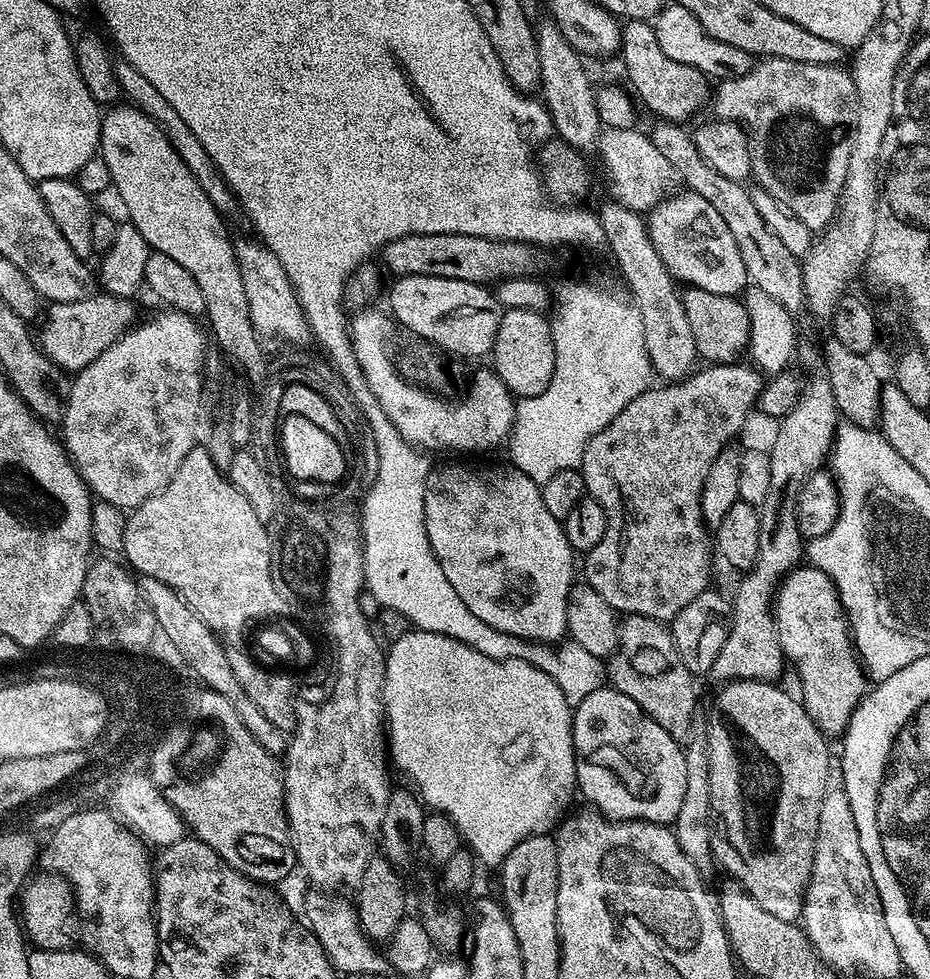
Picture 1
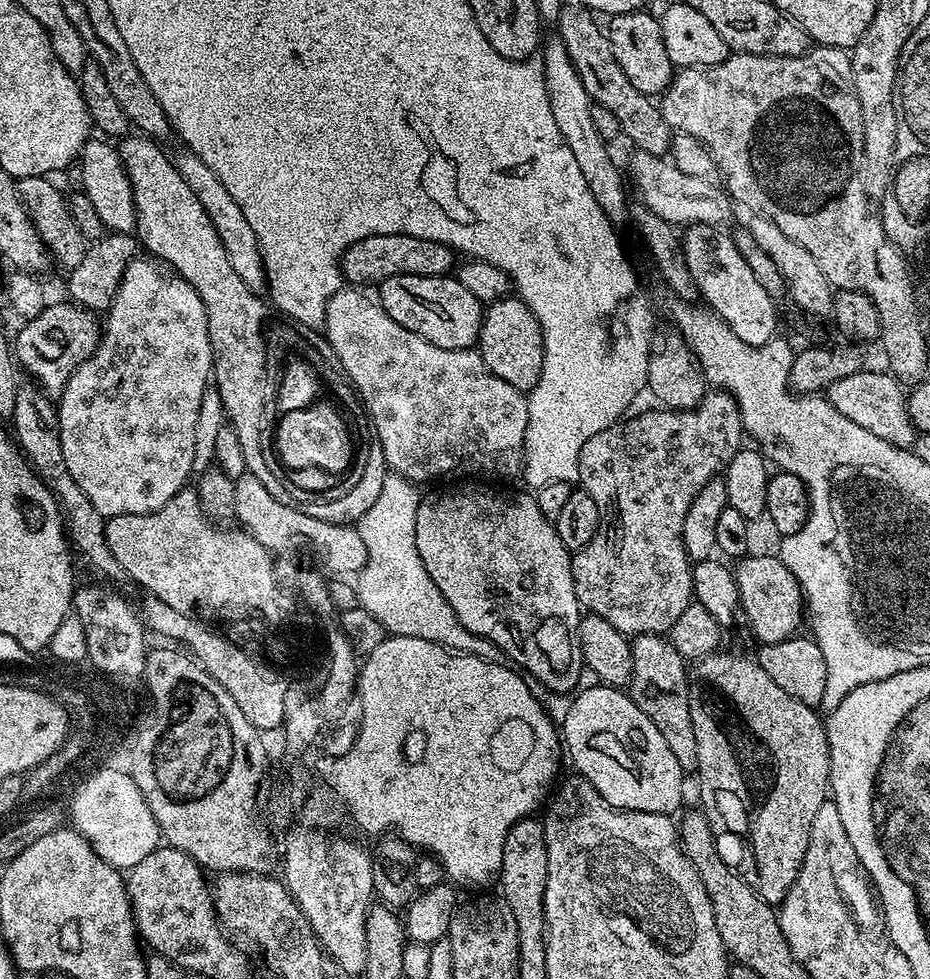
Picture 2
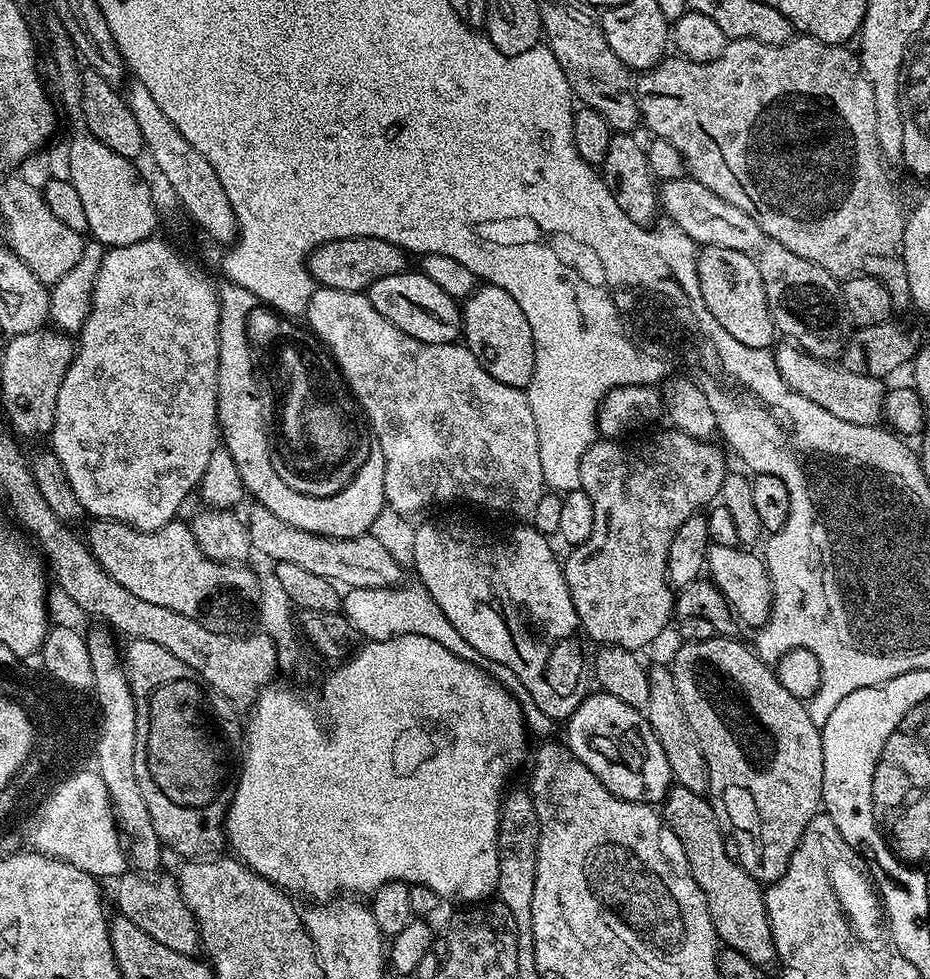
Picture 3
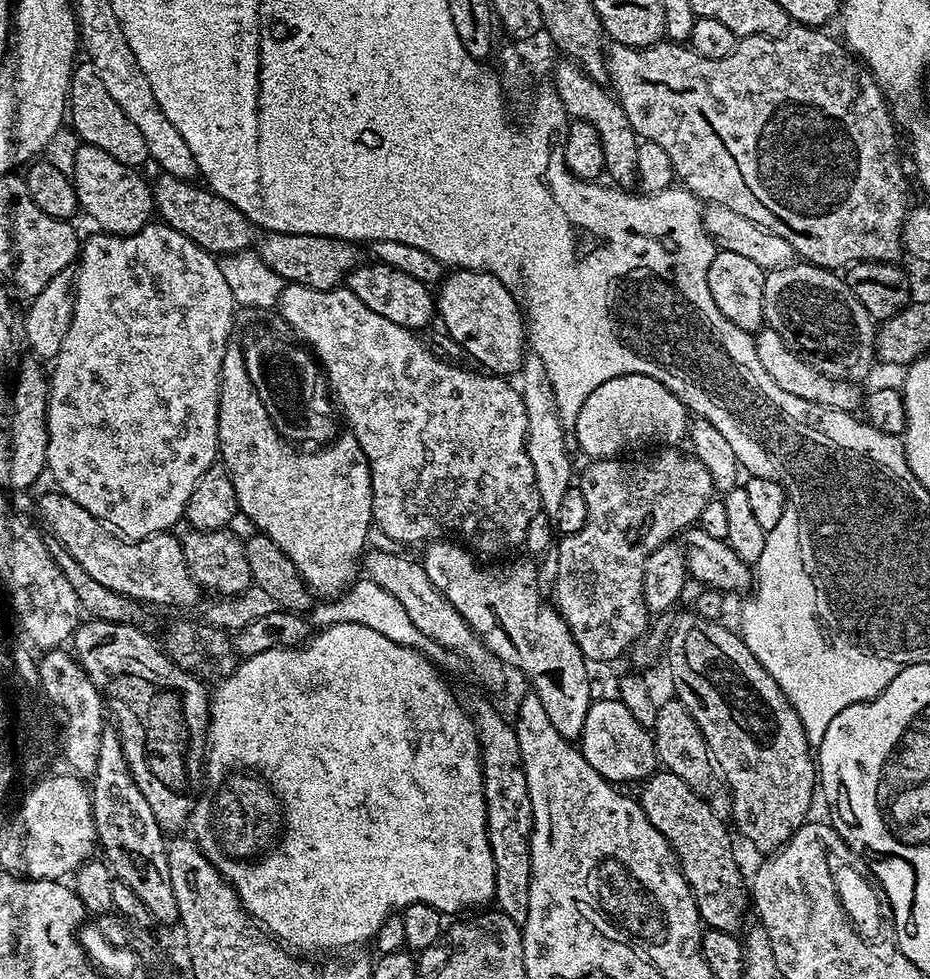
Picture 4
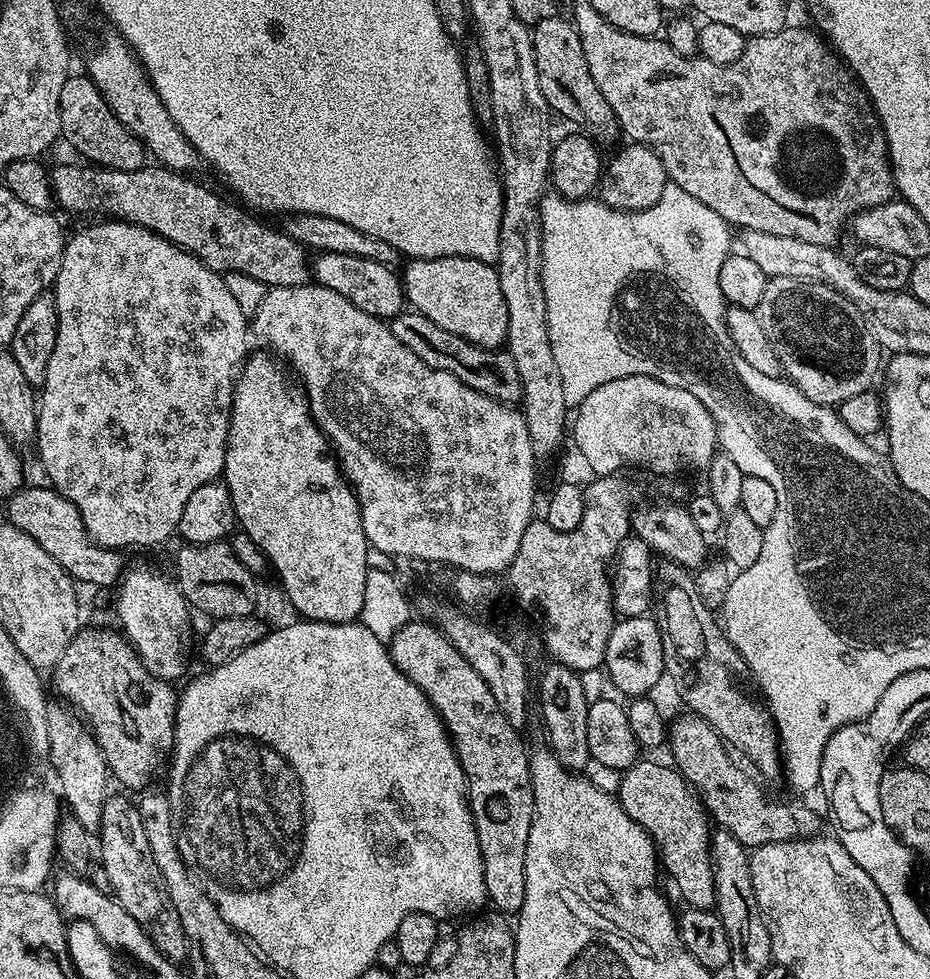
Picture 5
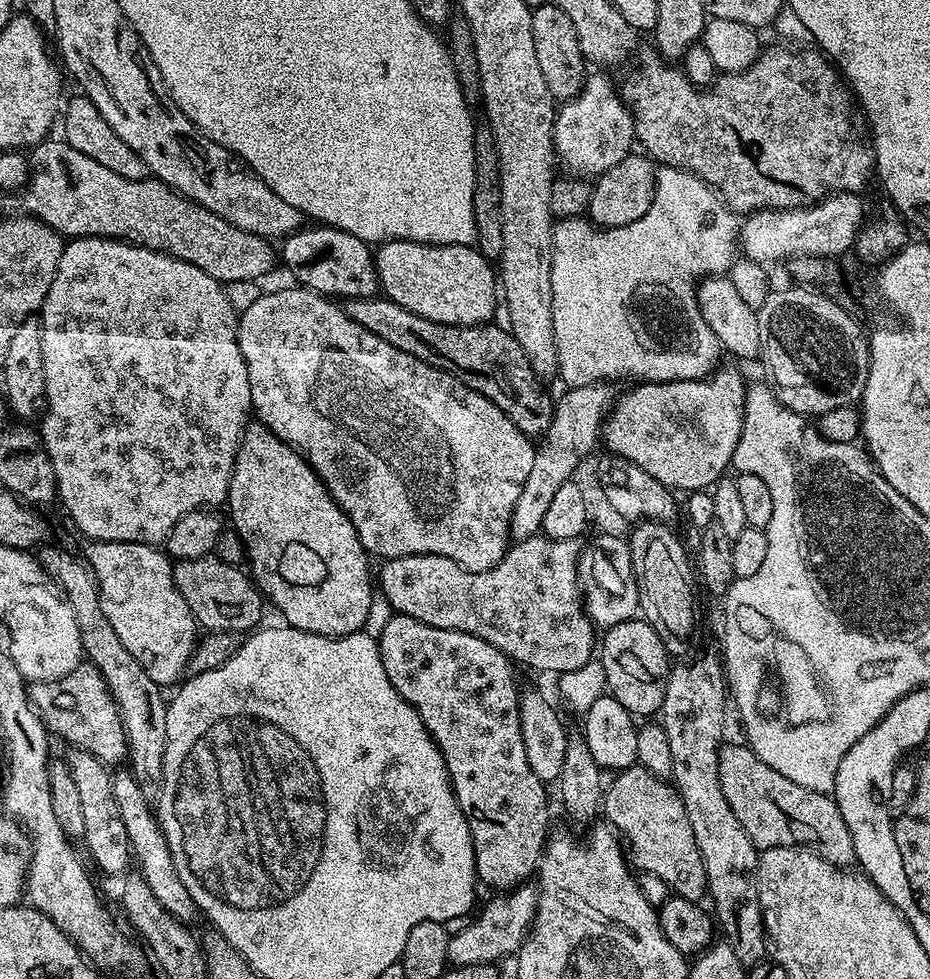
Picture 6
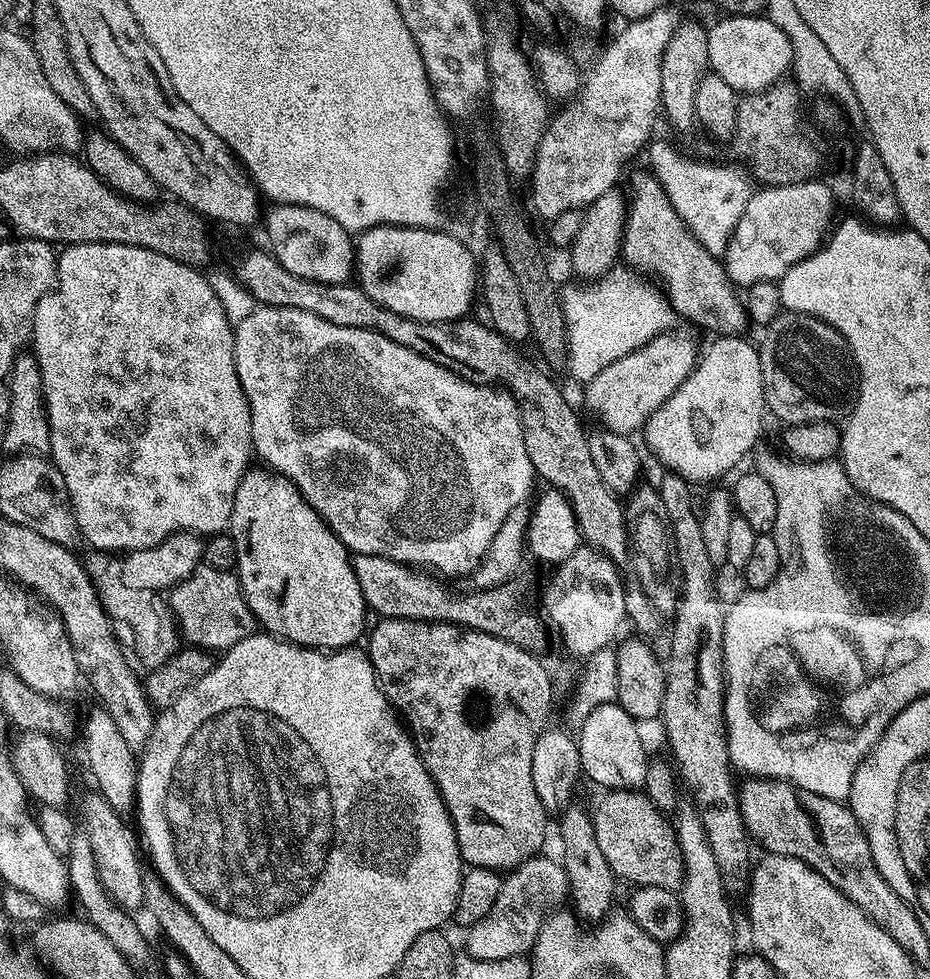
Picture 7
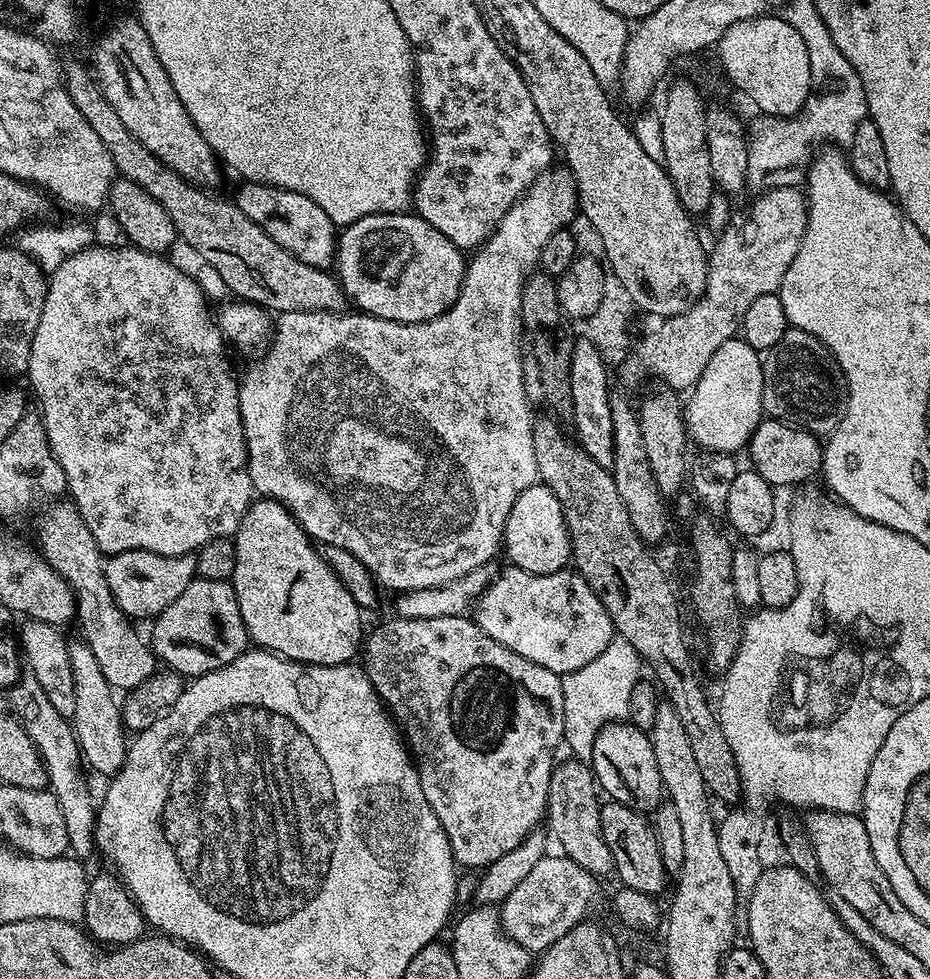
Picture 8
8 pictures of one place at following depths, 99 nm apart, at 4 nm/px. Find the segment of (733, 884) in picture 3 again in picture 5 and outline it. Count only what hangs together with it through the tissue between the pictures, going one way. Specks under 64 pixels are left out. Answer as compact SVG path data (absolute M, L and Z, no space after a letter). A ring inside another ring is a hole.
M637 759L635 764L623 769L620 780L620 792L618 799L622 810L642 826L642 830L648 832L648 836L655 844L659 863L668 871L670 879L676 883L683 902L689 908L715 909L716 906L716 883L714 882L714 870L712 869L712 832L710 817L704 810L704 805L696 795L691 784L684 779L681 772L676 771L671 763L659 764L656 760Z

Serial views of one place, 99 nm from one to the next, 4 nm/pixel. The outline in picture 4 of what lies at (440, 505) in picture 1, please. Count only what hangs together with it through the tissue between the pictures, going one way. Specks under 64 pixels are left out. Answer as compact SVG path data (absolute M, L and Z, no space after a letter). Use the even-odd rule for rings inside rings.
M437 538L423 549L424 556L422 555L422 563L426 570L426 578L430 578L430 582L434 582L436 589L446 597L450 602L450 606L454 606L454 610L458 610L458 614L462 614L462 618L466 618L466 622L474 630L474 634L478 634L478 638L484 645L496 655L501 662L504 663L509 669L520 668L520 672L529 680L531 691L538 694L538 698L542 698L542 707L546 709L546 714L550 718L550 722L554 726L554 730L558 730L558 734L562 734L562 738L571 740L573 742L579 741L582 734L582 726L586 726L586 714L588 707L591 706L594 699L592 693L592 684L588 681L588 668L589 665L584 659L582 650L578 650L578 642L574 642L574 638L570 634L570 630L566 626L566 622L560 616L560 610L556 607L555 603L544 601L544 596L540 593L540 576L536 573L536 564L532 560L512 560L509 564L492 564L496 562L484 562L488 564L476 564L477 557L463 543L455 542L451 544L451 539Z

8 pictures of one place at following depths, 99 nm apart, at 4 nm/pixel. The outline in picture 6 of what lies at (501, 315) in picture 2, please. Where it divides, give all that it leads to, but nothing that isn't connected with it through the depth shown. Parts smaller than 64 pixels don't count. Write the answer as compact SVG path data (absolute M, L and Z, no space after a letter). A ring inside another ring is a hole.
M385 240L383 244L375 249L374 259L376 261L376 279L378 288L387 299L398 302L406 310L418 314L422 318L430 318L430 322L439 324L461 324L464 328L469 328L471 324L487 324L493 319L498 308L498 272L493 263L480 252L476 246L470 244L422 244L420 242L410 242L409 240Z

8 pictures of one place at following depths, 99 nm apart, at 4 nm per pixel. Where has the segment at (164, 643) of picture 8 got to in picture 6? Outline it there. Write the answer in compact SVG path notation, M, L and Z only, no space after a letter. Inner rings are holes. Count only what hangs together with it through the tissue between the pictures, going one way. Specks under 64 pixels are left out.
M209 554L202 558L179 561L173 567L173 582L189 604L197 625L208 632L248 634L261 623L262 597L251 575L237 565L227 564Z

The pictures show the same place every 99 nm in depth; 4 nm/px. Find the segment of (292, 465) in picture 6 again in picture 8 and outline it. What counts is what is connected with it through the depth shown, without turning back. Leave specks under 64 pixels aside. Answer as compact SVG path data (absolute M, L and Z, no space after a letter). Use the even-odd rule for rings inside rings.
M267 498L253 499L234 539L236 561L230 583L238 598L238 610L242 610L242 622L248 631L249 641L255 647L265 652L277 652L287 660L303 664L334 666L357 659L362 648L362 610L354 602L350 590L342 586L332 567L324 561L312 537L304 533L304 527L294 519L285 504Z

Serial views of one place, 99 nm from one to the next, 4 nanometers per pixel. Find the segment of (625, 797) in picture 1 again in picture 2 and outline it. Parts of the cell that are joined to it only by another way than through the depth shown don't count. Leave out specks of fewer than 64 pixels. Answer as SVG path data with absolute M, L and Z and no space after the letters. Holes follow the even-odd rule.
M597 686L580 688L572 698L572 705L564 716L564 728L562 724L562 744L567 759L569 756L576 767L575 771L598 790L611 808L620 808L624 812L675 813L675 808L684 800L686 773L682 766L678 766L678 758L674 758L670 746L666 746L666 738L658 734L658 726L642 714L631 695L616 686Z

